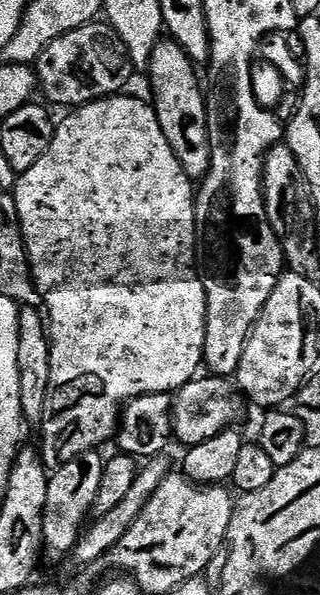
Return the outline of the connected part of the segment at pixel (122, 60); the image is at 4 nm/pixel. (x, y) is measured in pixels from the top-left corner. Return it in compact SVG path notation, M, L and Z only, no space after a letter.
M94 20L59 36L44 48L35 63L37 85L40 93L45 93L46 103L54 102L57 106L76 108L89 102L98 102L100 98L111 98L122 93L121 90L135 75L127 45L120 39L119 32L105 20Z

